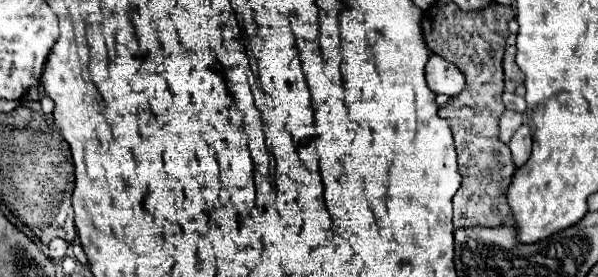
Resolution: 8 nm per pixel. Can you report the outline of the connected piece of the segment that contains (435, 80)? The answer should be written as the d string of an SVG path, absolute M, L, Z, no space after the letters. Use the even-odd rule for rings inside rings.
M434 53L430 55L430 59L426 63L426 81L428 81L430 89L434 89L434 93L438 93L438 95L446 93L450 97L462 93L462 89L466 87L464 73L456 65L444 61L442 57L438 57Z

